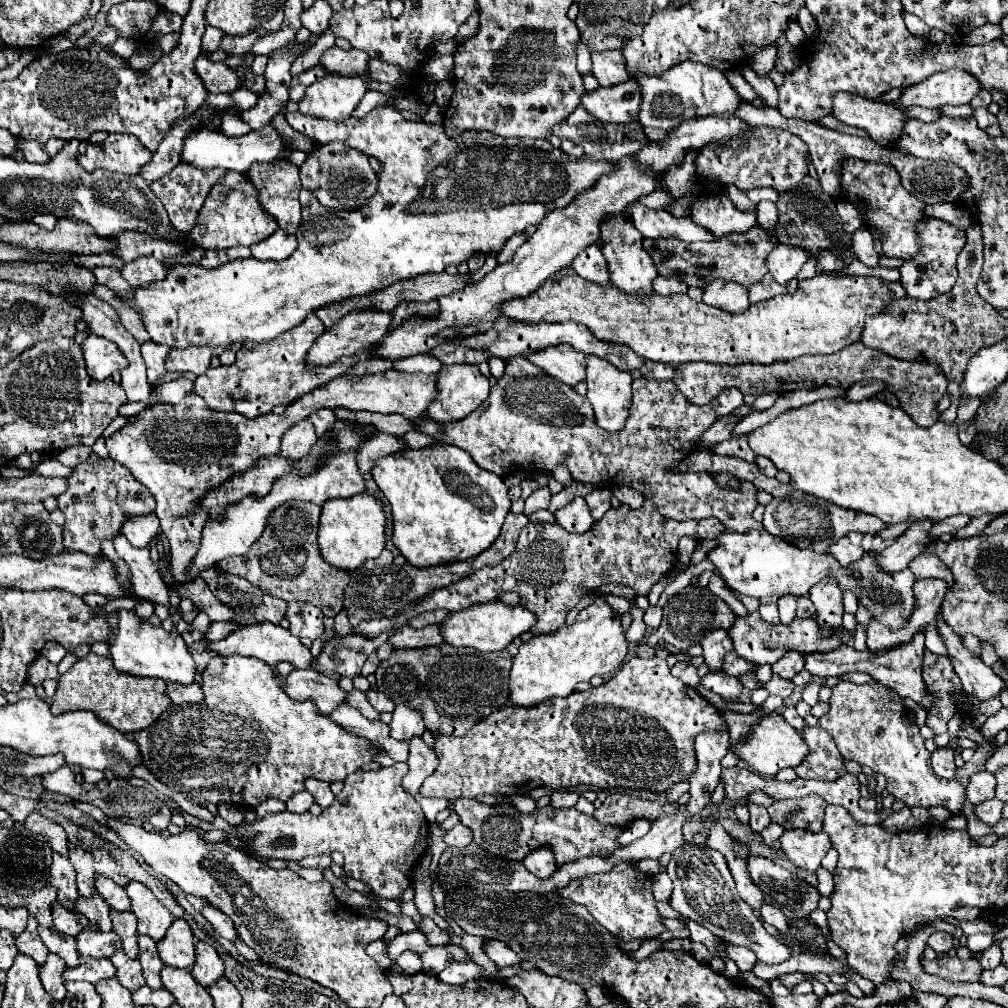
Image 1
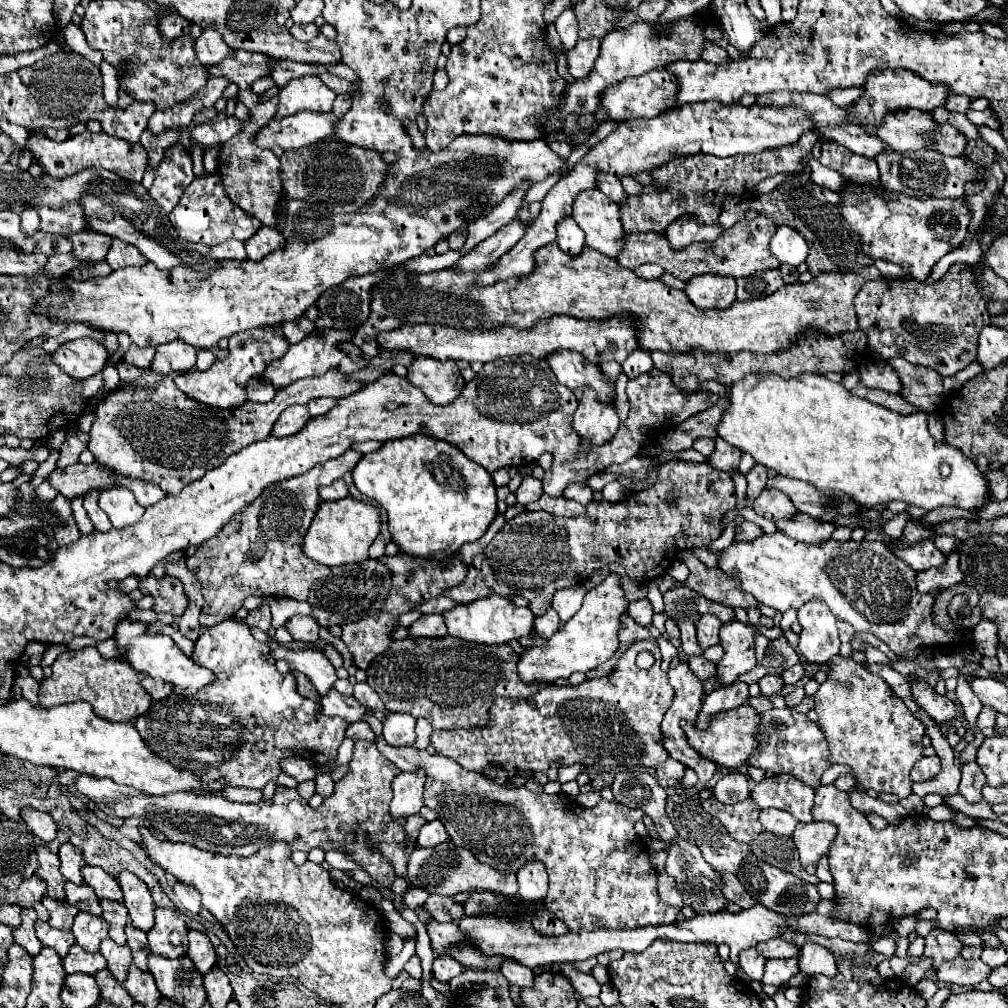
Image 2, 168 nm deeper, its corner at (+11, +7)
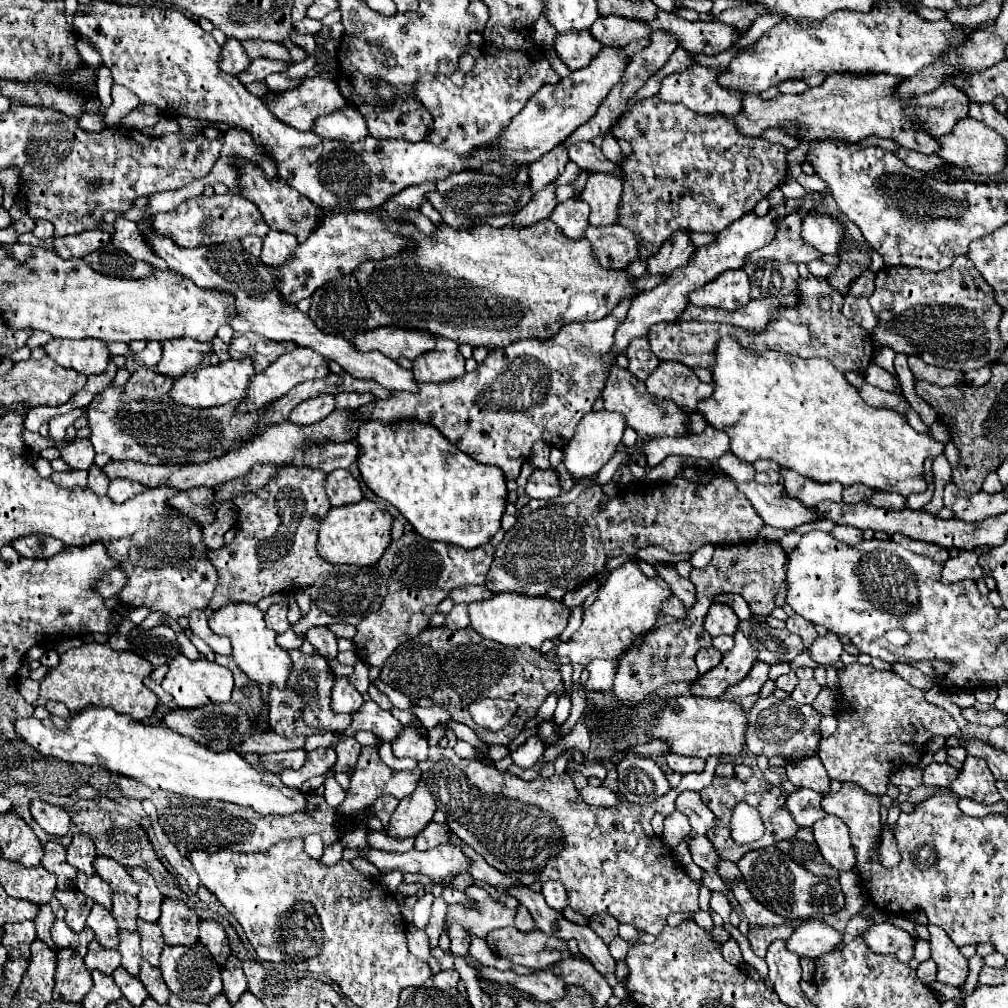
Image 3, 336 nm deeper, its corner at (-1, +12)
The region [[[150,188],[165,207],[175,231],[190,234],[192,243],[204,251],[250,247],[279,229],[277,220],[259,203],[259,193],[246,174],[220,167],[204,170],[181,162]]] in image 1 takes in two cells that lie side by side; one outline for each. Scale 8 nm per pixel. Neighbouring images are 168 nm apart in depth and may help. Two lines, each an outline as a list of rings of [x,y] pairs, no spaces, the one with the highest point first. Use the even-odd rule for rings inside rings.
[[[186,162],[176,164],[171,172],[151,183],[150,188],[158,200],[161,201],[169,220],[178,233],[191,233],[196,223],[196,217],[199,216],[200,208],[203,208],[207,195],[211,192],[213,186],[223,181],[227,170],[224,168],[199,169],[190,166]]]
[[[227,171],[223,181],[213,186],[192,228],[192,243],[204,251],[221,251],[231,247],[250,247],[272,236],[279,224],[259,203],[259,193],[246,174]]]

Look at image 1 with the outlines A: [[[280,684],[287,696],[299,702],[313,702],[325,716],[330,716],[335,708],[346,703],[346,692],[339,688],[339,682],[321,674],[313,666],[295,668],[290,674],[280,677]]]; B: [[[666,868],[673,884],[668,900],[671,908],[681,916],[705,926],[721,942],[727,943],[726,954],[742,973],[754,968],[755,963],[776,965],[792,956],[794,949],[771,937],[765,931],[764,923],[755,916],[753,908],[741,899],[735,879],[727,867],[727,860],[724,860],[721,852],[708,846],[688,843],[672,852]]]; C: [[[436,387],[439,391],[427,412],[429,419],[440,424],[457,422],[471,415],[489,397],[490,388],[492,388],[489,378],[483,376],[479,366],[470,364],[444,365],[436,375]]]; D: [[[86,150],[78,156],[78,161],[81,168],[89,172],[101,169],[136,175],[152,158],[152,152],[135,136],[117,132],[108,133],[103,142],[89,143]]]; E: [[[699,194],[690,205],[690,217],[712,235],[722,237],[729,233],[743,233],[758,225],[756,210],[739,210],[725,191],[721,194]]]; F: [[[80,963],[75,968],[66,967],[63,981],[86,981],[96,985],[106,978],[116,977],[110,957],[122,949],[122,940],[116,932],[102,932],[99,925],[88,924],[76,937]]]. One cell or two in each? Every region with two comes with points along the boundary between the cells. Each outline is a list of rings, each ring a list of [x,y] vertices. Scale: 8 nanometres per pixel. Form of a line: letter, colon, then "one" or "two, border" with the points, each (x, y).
A: one
B: two, border (728, 945), (743, 944), (754, 954), (758, 962)
C: one
D: one
E: one
F: two, border (80, 955), (95, 957), (109, 958)

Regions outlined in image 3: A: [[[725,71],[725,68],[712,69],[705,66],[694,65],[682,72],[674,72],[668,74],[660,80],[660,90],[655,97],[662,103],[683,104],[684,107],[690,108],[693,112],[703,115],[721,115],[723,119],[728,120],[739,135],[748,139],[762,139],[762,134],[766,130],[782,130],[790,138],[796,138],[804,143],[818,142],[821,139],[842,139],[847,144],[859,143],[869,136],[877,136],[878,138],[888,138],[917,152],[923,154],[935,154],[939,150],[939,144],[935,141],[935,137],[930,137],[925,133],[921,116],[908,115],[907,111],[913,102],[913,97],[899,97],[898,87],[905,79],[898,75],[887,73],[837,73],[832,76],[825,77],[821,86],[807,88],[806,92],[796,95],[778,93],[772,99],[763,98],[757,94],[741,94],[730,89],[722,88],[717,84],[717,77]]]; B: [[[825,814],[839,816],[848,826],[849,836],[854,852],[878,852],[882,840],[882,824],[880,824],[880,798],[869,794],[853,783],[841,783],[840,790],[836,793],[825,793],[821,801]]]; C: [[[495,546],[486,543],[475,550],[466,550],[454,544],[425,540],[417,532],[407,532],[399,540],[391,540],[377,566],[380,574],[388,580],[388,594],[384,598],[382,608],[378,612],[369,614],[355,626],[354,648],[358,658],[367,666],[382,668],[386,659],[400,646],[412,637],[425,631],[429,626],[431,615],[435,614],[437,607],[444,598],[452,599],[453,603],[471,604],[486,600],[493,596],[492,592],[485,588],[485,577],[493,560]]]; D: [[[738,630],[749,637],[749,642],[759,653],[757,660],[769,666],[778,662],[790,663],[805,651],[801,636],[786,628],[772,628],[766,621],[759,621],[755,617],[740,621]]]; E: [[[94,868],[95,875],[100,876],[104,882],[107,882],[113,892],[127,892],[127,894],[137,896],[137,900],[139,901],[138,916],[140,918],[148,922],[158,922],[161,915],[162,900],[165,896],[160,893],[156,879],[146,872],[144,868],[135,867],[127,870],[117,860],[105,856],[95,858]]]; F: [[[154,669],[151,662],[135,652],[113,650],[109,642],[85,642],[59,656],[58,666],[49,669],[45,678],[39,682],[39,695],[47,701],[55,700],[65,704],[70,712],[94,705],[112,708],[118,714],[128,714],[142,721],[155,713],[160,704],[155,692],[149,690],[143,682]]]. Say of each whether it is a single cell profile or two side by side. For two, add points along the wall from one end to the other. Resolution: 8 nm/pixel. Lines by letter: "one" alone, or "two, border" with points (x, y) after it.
A: two, border (742, 94), (740, 96), (740, 108), (736, 112), (722, 116)
B: one
C: two, border (484, 585), (471, 584), (454, 587), (447, 594), (448, 596)
D: one
E: two, border (128, 870), (138, 885), (137, 895)
F: one

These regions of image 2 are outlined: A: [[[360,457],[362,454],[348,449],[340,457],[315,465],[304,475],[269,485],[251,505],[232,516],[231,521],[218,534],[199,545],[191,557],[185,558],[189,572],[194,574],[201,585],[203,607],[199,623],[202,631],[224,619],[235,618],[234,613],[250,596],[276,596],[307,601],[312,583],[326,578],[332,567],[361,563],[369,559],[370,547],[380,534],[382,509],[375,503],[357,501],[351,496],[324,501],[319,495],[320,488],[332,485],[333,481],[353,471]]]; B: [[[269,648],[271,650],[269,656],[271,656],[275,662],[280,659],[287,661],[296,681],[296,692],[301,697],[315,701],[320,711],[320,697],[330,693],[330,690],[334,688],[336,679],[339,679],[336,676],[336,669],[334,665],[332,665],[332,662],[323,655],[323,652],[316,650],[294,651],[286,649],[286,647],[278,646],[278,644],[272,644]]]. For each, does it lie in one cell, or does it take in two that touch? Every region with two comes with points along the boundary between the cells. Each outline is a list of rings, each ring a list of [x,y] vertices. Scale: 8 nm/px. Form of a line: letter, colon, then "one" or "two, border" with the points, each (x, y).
A: two, border (321, 500), (302, 539), (301, 549), (313, 560), (330, 568)
B: two, border (293, 672), (302, 672), (321, 695)

